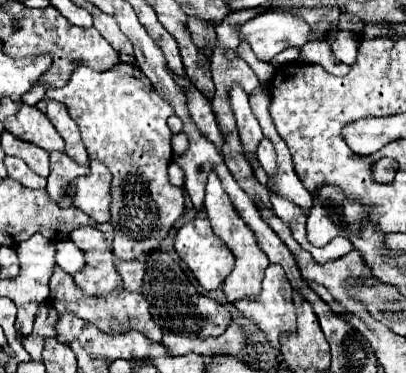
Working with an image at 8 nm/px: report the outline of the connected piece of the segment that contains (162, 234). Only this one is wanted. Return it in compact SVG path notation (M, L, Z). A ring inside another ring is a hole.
M117 63L117 67L107 69L107 71L93 71L91 67L79 65L71 79L59 87L59 89L49 89L47 97L51 99L61 99L67 105L69 115L75 119L81 131L81 139L87 147L89 159L97 159L113 175L111 181L111 219L109 223L113 225L113 255L117 259L145 259L147 251L155 251L161 241L167 237L171 231L173 223L181 217L183 213L183 191L175 185L169 183L167 177L167 167L173 159L171 151L171 131L167 127L167 117L173 115L173 107L159 95L159 91L149 83L147 75L127 63Z

